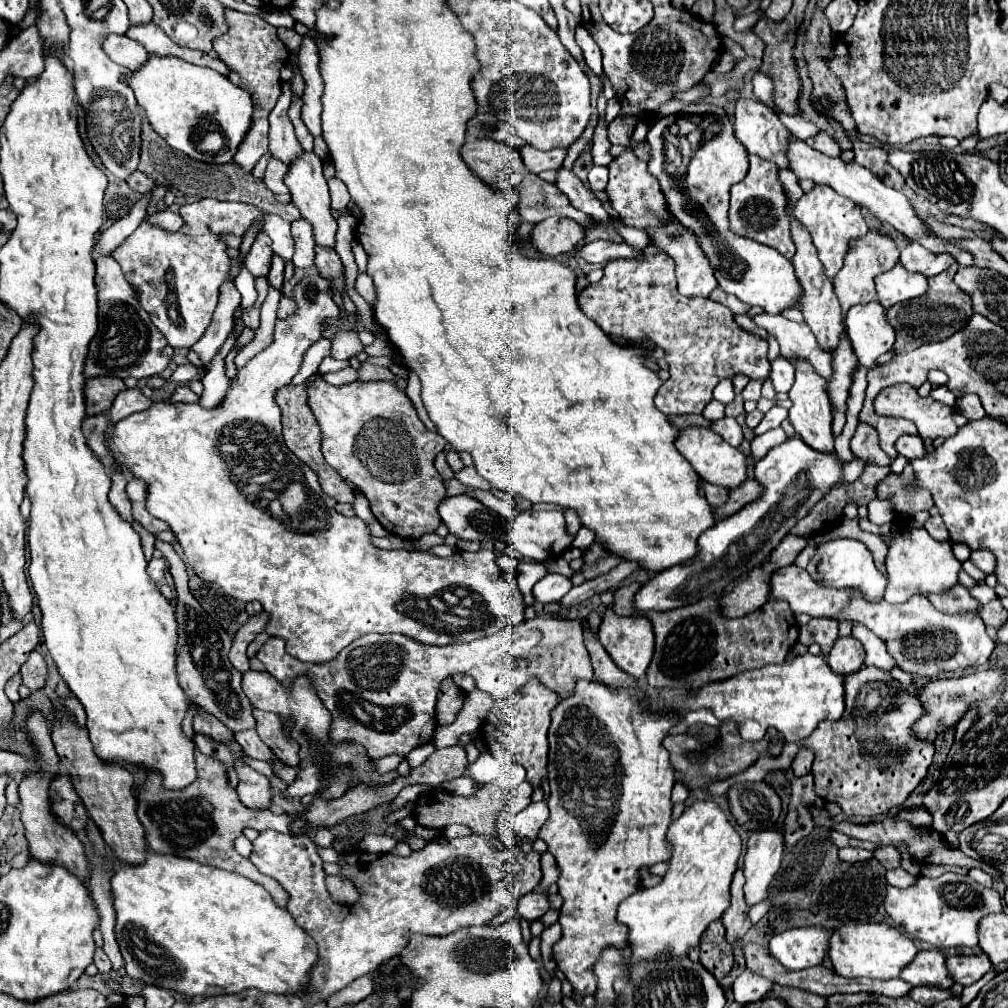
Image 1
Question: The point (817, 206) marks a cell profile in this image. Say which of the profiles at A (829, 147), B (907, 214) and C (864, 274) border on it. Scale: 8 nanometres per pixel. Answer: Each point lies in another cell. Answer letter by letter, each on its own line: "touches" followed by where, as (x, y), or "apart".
A: apart
B: touches (839, 194)
C: touches (846, 252)

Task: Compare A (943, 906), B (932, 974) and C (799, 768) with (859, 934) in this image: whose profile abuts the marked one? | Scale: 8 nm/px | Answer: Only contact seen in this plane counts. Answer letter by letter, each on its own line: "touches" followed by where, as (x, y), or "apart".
A: touches (901, 930)
B: touches (909, 964)
C: apart

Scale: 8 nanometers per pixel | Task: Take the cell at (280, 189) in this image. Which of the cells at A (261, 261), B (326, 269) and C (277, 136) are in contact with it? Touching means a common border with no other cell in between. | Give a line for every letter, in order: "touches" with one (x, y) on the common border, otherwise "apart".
A: apart
B: apart
C: touches (280, 160)

